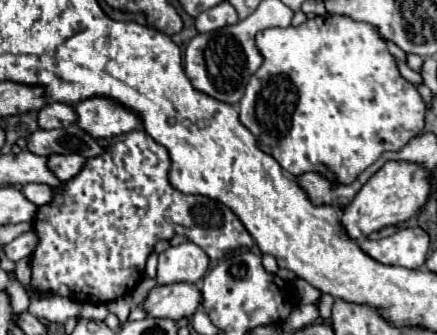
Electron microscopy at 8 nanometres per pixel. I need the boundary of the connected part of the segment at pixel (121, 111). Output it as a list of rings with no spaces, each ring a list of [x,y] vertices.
[[[91,97],[77,103],[75,113],[77,125],[83,127],[83,131],[87,131],[93,139],[111,139],[141,127],[135,113],[105,97]]]

